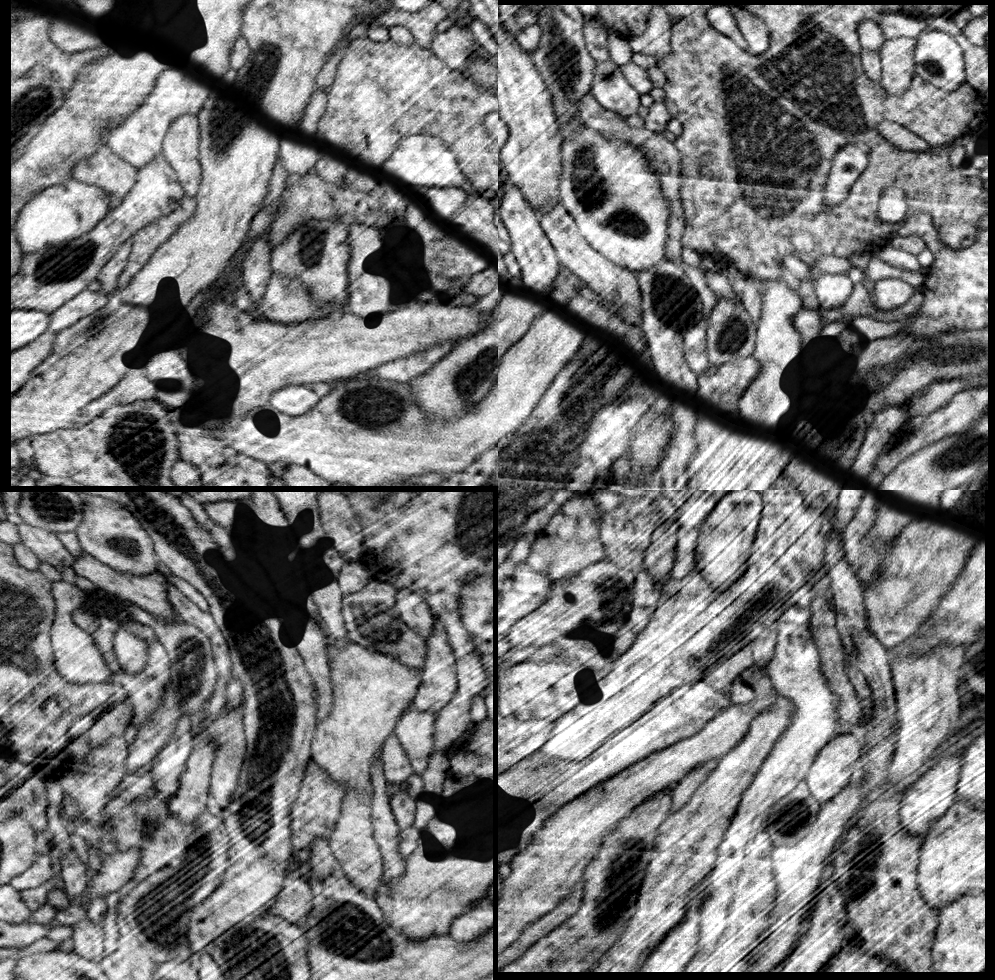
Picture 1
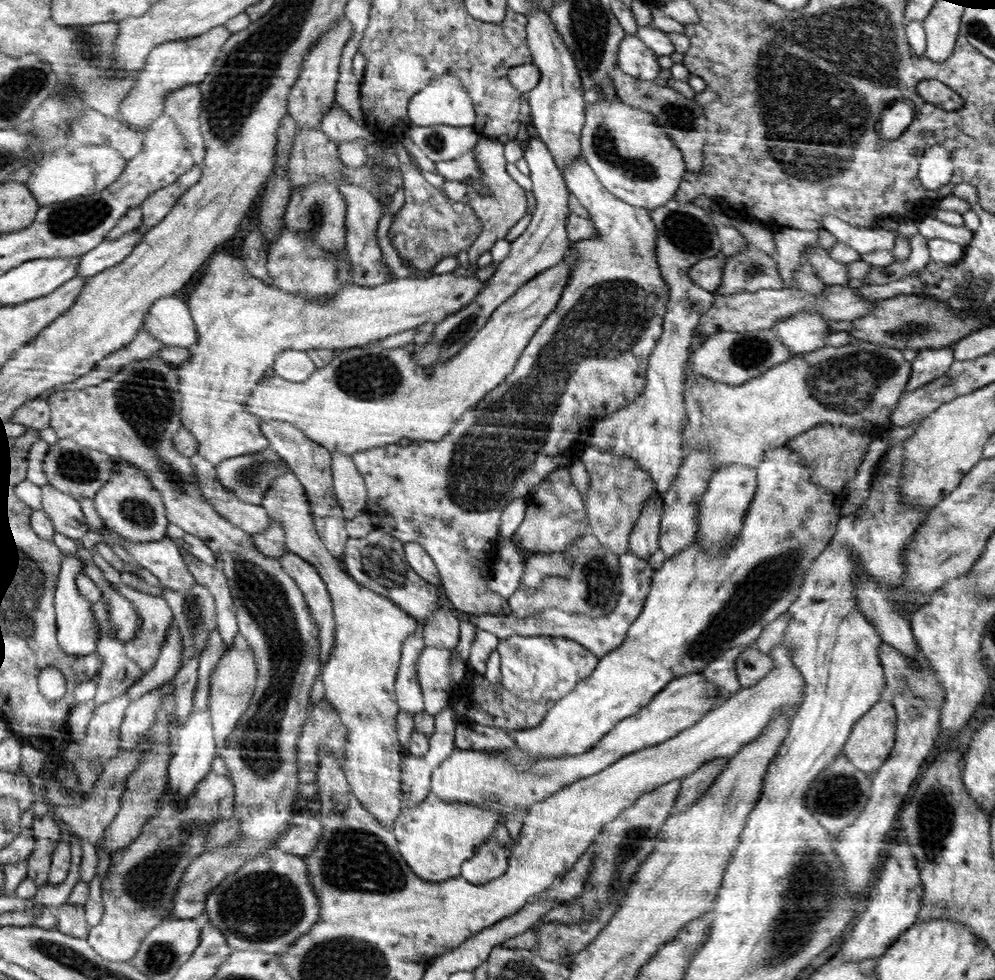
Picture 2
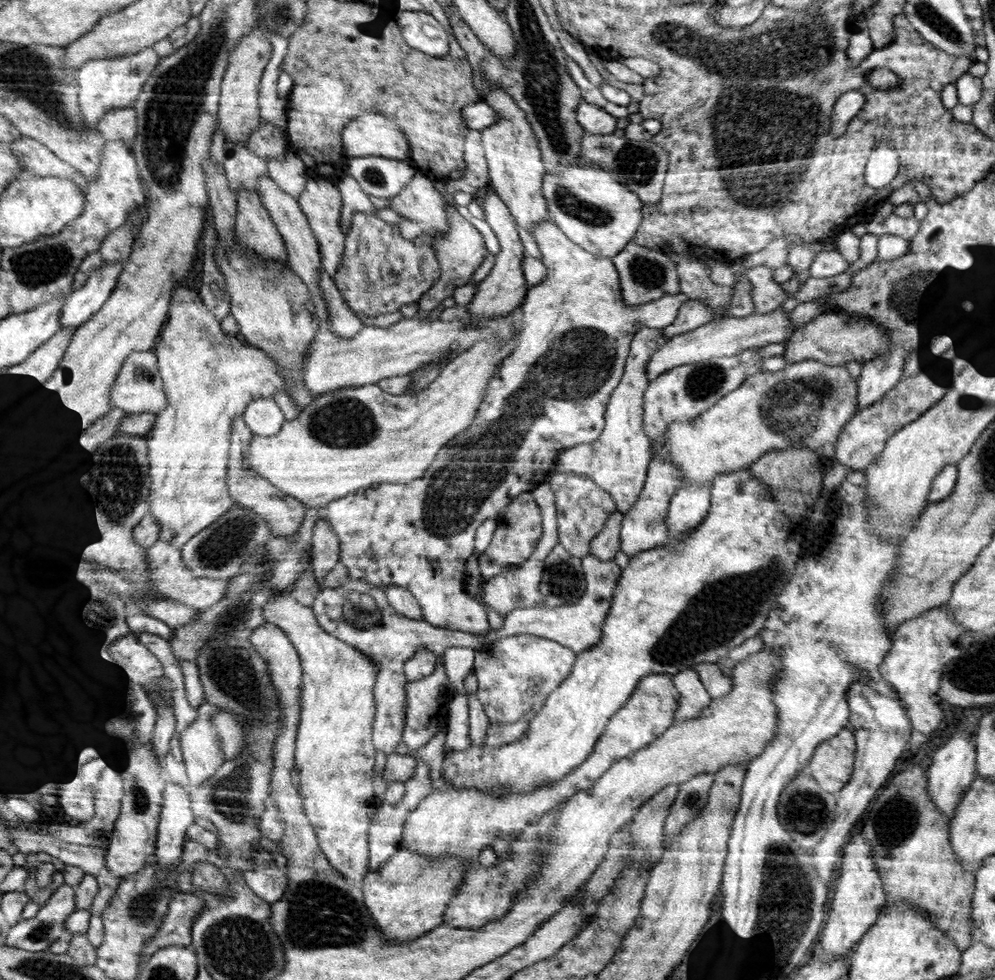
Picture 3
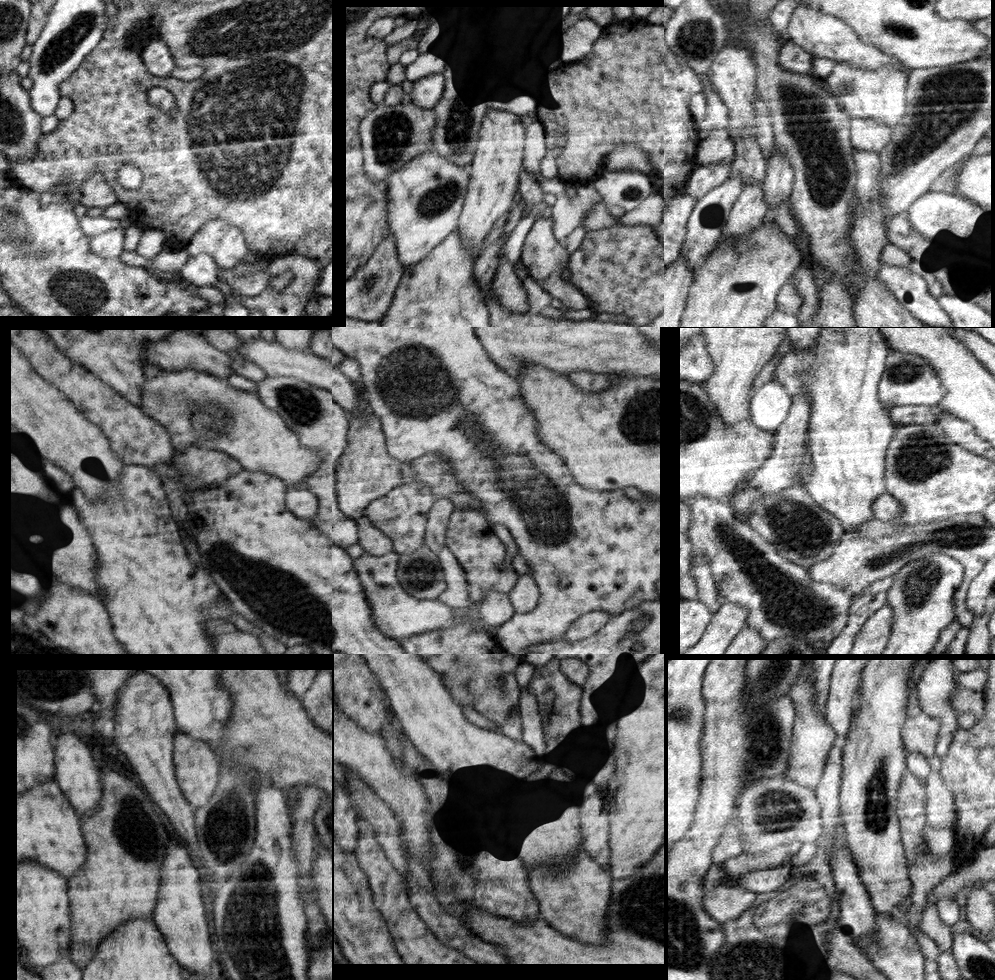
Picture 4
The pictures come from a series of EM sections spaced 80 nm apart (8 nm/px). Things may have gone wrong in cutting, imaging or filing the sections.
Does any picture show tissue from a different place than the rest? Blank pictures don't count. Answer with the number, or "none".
none

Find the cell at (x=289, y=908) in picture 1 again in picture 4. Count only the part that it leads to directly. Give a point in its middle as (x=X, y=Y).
(x=726, y=902)

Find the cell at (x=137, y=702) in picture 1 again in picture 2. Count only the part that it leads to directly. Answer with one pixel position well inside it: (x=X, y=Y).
(x=158, y=619)

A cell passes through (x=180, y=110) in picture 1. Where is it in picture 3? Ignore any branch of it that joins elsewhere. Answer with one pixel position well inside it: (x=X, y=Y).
(x=106, y=84)

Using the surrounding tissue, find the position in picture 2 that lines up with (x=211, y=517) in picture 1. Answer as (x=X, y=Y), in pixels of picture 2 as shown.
(x=225, y=475)

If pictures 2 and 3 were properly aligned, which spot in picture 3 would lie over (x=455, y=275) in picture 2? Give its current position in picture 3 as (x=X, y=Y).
(x=414, y=320)

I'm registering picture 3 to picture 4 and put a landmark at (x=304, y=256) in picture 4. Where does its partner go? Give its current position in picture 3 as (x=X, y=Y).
(x=700, y=265)

